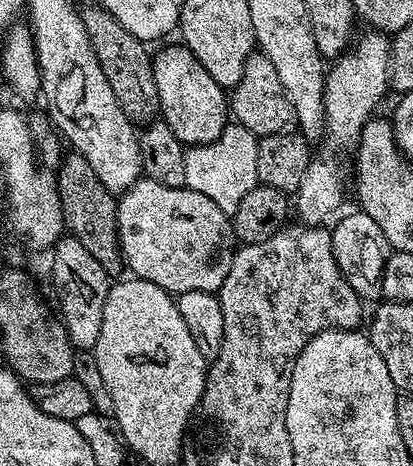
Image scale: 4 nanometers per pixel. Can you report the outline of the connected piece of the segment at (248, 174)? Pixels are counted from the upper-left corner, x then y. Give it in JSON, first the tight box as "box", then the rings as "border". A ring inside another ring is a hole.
{"box":[184,124,258,215],"border":[[[239,124],[225,125],[223,132],[213,142],[192,144],[185,149],[184,163],[186,164],[186,180],[184,186],[194,192],[202,192],[202,196],[210,196],[218,208],[226,215],[236,213],[238,204],[246,192],[250,192],[258,185],[258,138],[250,133],[246,127]]]}

